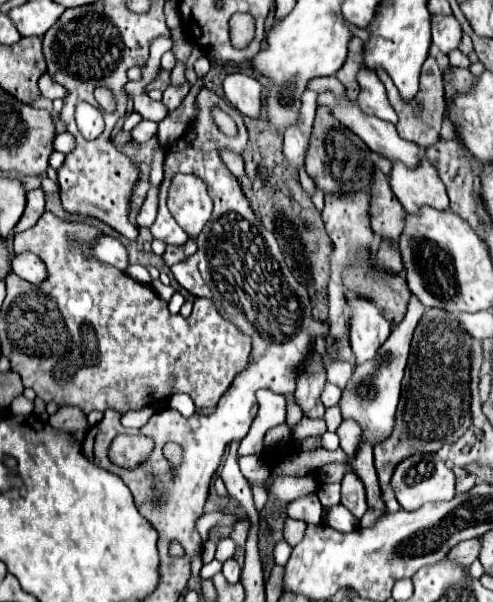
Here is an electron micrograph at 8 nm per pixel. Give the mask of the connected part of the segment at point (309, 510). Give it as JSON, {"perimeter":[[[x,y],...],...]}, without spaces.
{"perimeter":[[[307,495],[305,499],[297,499],[285,507],[287,517],[305,521],[307,525],[319,525],[323,521],[323,507],[317,495]]]}

